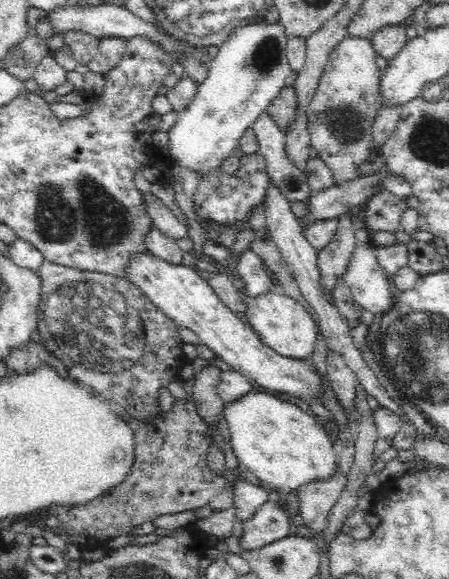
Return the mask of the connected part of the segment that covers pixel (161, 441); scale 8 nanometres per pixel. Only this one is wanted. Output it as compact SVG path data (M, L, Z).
M173 397L170 410L144 421L118 412L118 416L125 420L133 433L133 462L126 477L108 492L80 507L72 506L68 509L66 505L56 504L49 512L44 512L52 513L48 519L44 519L44 526L60 535L66 544L74 543L82 549L91 549L117 535L128 534L133 527L152 521L163 513L182 513L196 507L209 507L213 511L230 509L233 506L233 486L226 478L208 467L206 450L213 437L208 423L198 413L196 405L190 397L183 400Z

